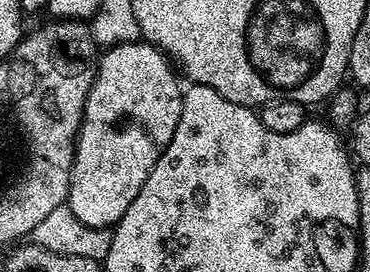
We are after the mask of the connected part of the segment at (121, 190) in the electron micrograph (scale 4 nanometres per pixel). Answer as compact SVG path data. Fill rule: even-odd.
M125 42L109 47L103 54L106 55L98 58L94 83L84 104L82 126L74 143L74 169L70 172L68 195L68 205L77 220L94 229L113 227L124 216L128 204L136 200L136 192L144 188L144 180L148 180L156 160L160 160L164 148L172 140L172 132L176 132L180 109L179 75L171 59L162 51L155 50L151 42Z

